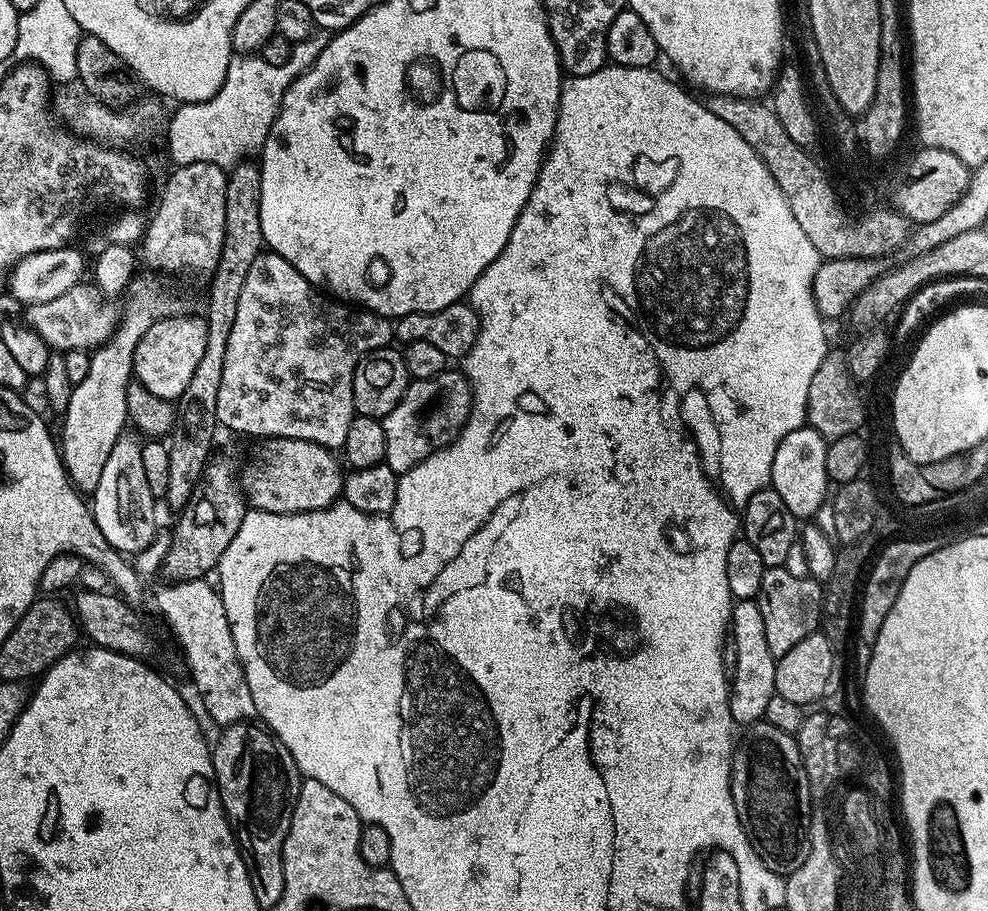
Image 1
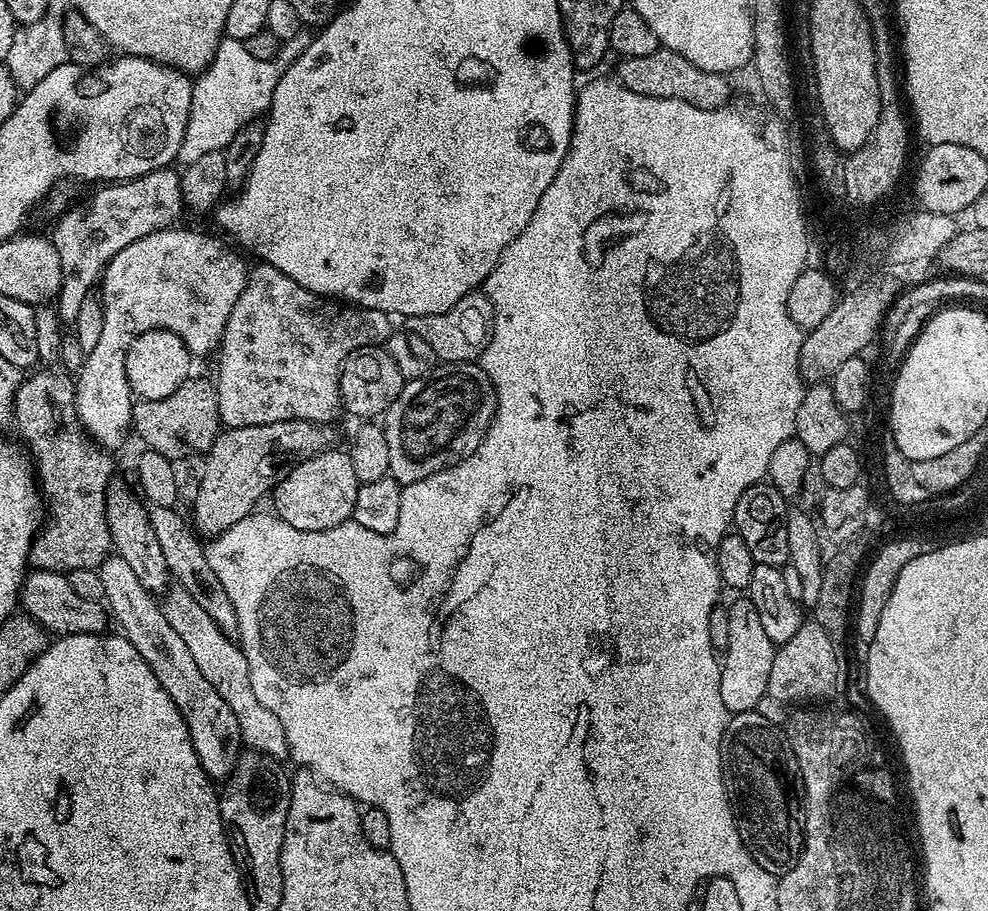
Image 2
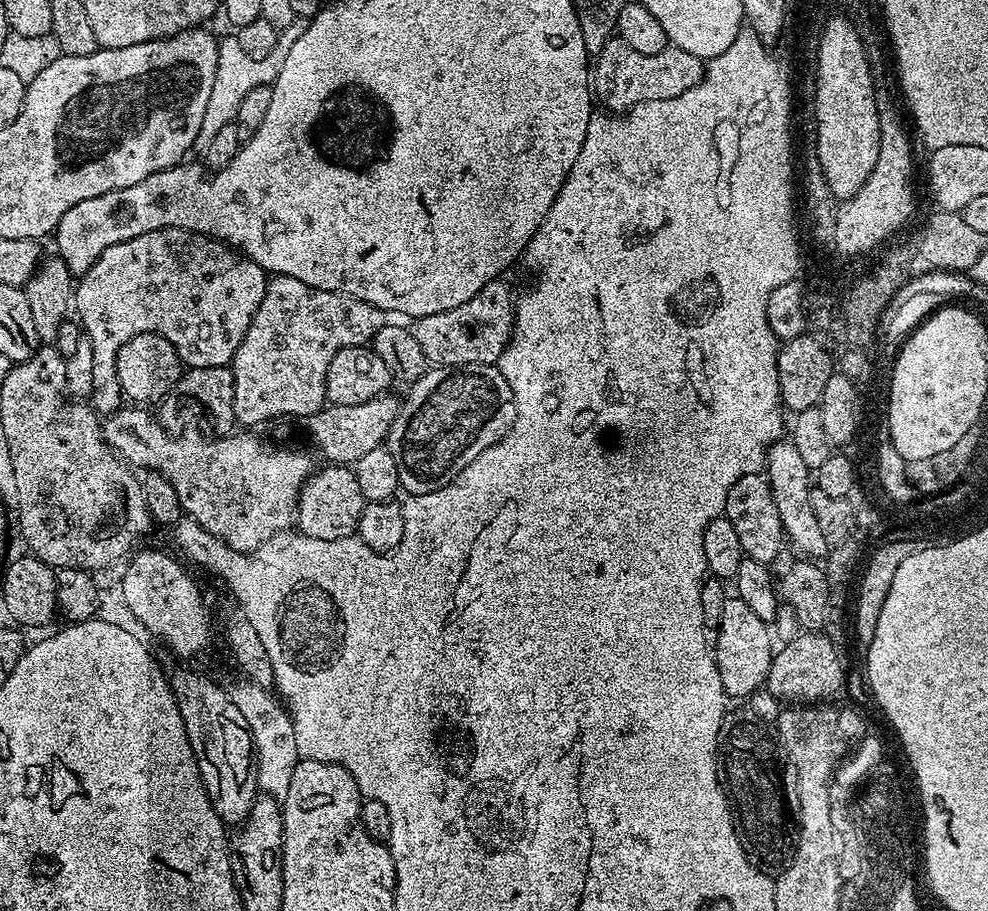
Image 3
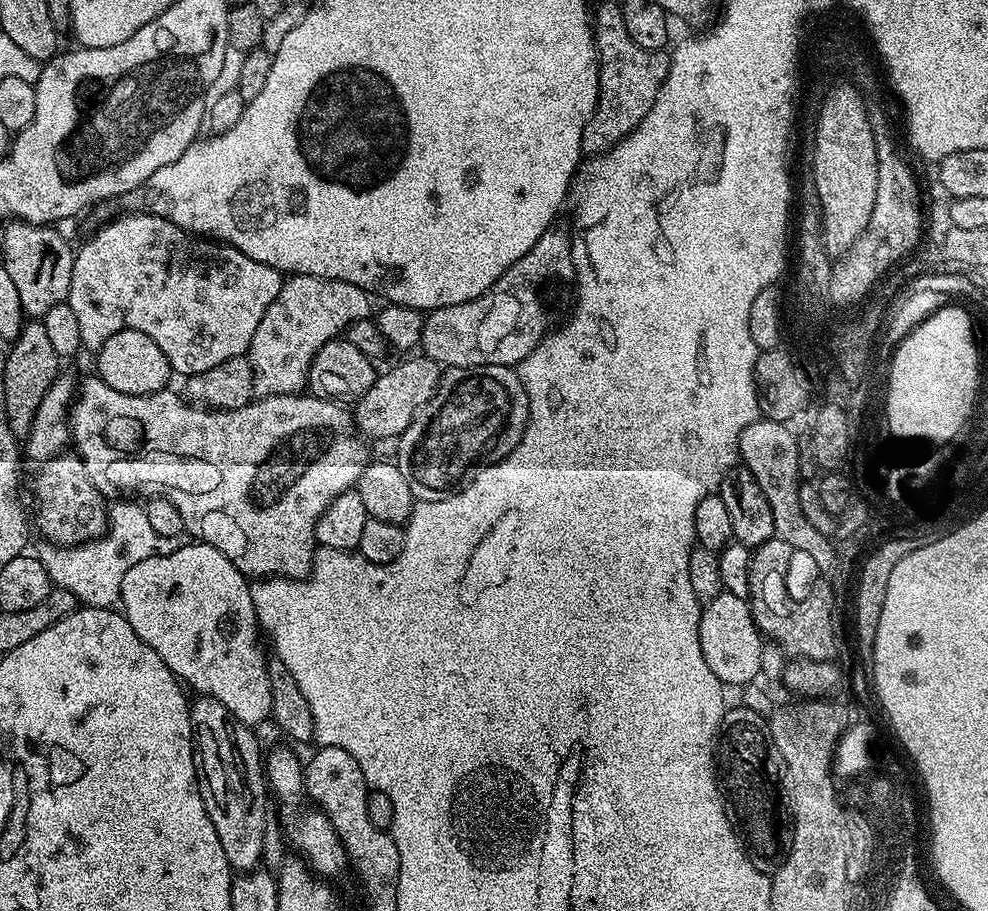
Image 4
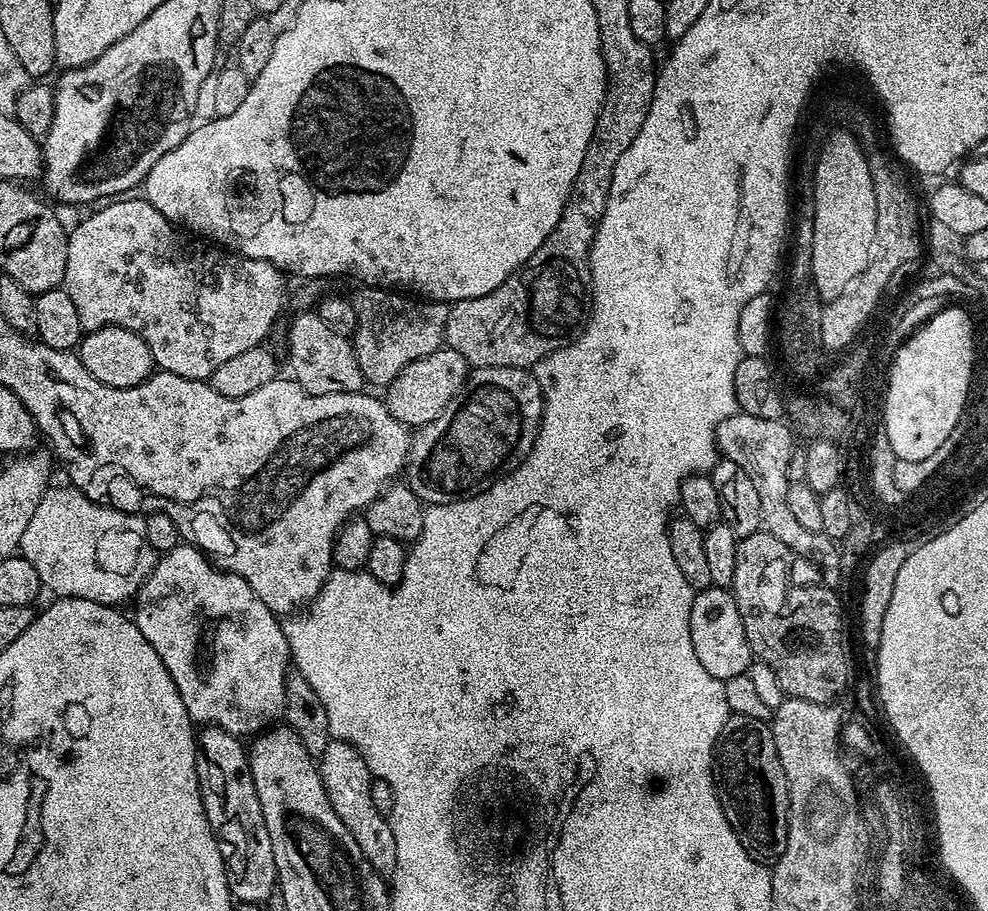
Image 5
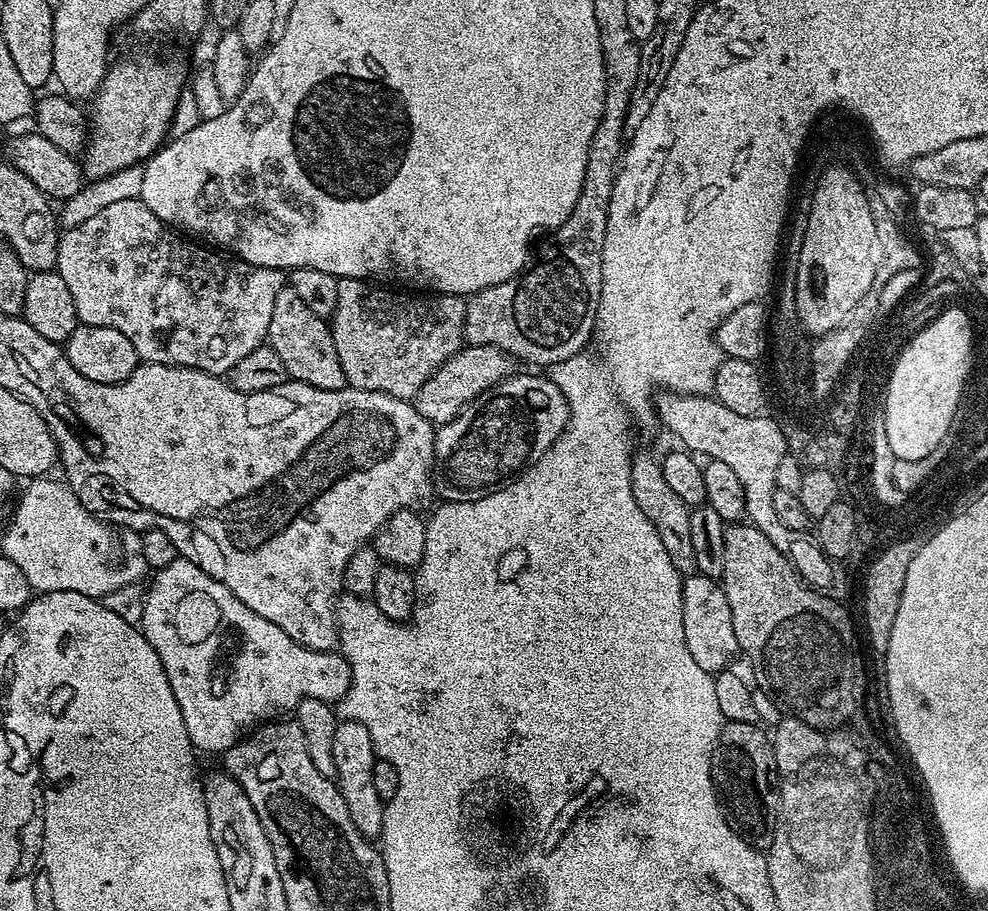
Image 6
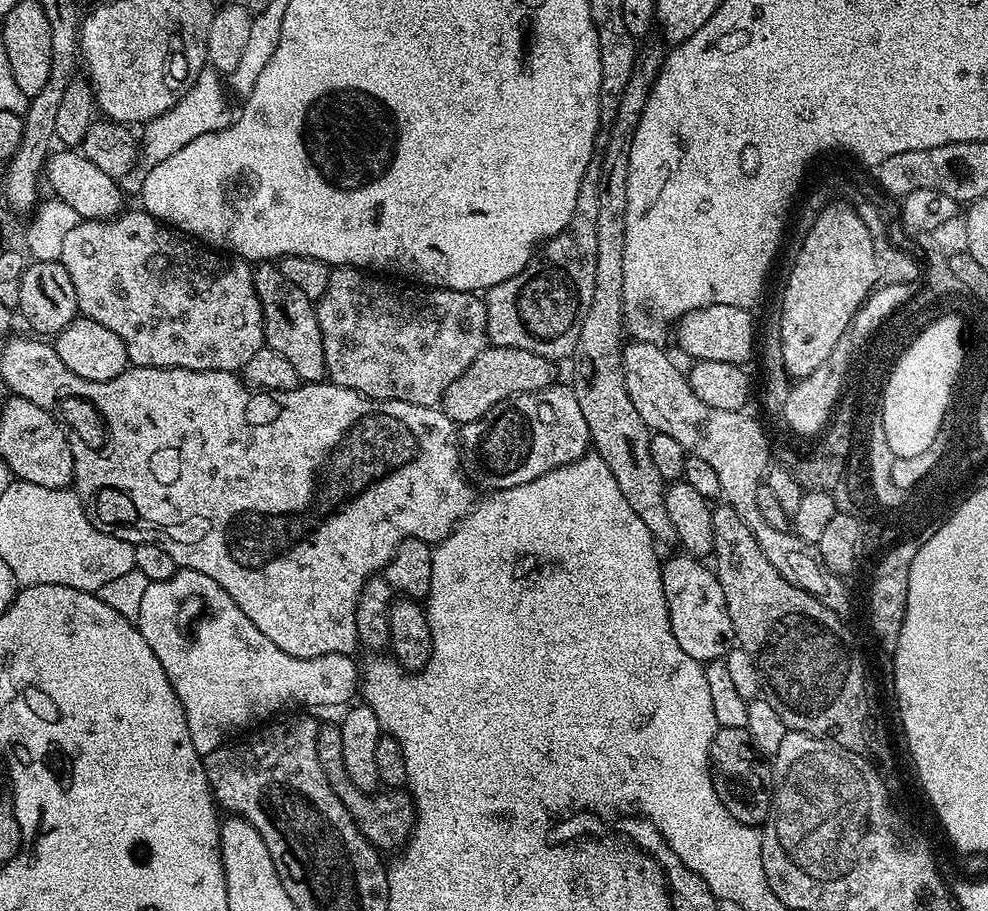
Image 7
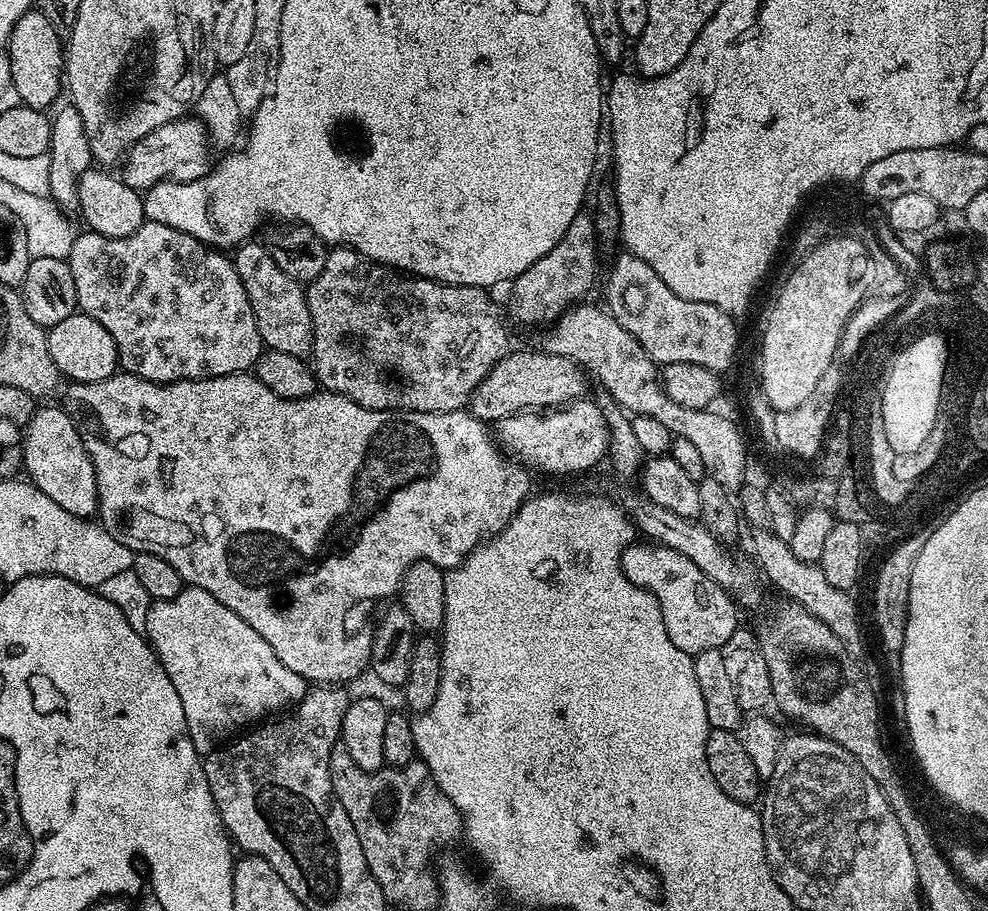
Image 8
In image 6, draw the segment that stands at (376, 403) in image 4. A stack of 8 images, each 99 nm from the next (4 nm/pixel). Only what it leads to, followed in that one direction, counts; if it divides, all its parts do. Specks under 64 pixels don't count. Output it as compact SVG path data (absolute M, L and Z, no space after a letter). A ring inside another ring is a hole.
M468 344L459 348L441 368L432 375L415 396L414 403L422 418L434 426L453 420L465 406L487 388L492 388L506 377L513 375L514 361L502 350L485 344Z

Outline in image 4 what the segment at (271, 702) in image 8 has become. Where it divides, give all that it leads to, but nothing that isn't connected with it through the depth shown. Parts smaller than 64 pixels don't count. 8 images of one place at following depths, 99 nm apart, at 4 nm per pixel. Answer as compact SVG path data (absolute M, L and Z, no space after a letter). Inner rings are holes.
M201 543L199 547L197 552L177 550L167 556L151 556L130 566L122 578L118 604L134 634L138 634L138 638L142 638L142 642L166 662L177 680L189 689L192 687L193 693L222 702L222 706L244 724L257 726L271 717L272 703L268 660L256 641L261 639L262 629L256 620L250 580L214 546Z

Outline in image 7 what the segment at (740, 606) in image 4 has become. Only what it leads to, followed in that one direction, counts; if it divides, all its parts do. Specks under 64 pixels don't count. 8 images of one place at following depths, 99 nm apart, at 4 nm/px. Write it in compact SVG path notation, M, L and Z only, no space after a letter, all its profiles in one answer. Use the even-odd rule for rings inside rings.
M679 554L663 561L662 588L666 590L666 606L670 614L670 630L674 630L674 638L678 638L678 646L690 654L690 658L707 662L727 657L727 652L734 648L736 635L730 622L730 610L726 610L726 594L722 594L722 586L718 582L715 571L708 568L695 556Z

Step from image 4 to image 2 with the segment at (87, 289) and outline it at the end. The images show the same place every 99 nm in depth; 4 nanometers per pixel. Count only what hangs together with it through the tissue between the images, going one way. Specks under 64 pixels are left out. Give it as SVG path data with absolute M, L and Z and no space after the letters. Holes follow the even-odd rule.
M180 227L164 228L161 232L146 234L146 238L138 238L138 242L130 242L130 246L118 250L118 254L114 254L102 270L101 288L98 288L100 302L104 305L102 335L95 346L87 349L75 386L76 413L80 424L91 439L108 450L118 447L124 435L130 432L134 400L130 395L124 363L132 341L143 332L152 332L156 328L175 329L176 320L184 320L184 345L193 357L204 356L211 348L212 351L219 349L226 322L230 322L230 314L248 284L249 265L240 261L241 253L235 247L227 248L222 241L204 232L191 232Z

